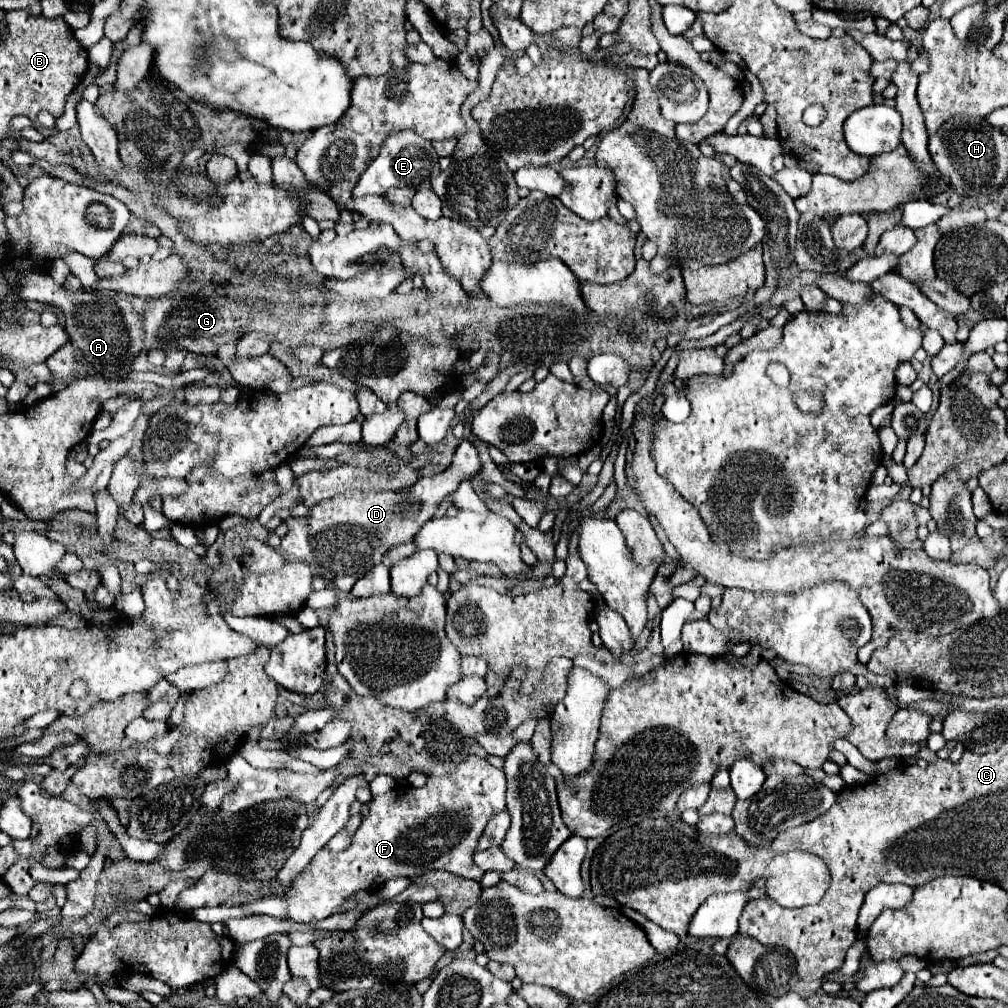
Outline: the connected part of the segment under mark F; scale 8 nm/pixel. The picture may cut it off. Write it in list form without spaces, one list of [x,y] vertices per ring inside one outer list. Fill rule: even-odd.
[[[469,755],[465,761],[459,763],[457,771],[429,777],[427,785],[421,789],[411,787],[411,785],[399,785],[385,795],[373,797],[369,803],[369,815],[359,825],[351,847],[339,853],[333,853],[327,847],[317,851],[311,863],[291,881],[291,885],[277,883],[275,887],[271,887],[271,883],[265,883],[255,893],[235,891],[223,899],[223,905],[233,907],[233,905],[259,901],[265,897],[285,897],[287,901],[285,919],[295,921],[295,923],[317,923],[335,913],[345,913],[347,899],[355,895],[357,891],[379,891],[385,881],[391,881],[397,877],[421,877],[427,871],[449,871],[463,879],[481,881],[483,871],[473,863],[477,841],[483,835],[483,829],[489,817],[503,811],[503,805],[505,805],[505,773],[489,765],[487,759]]]

